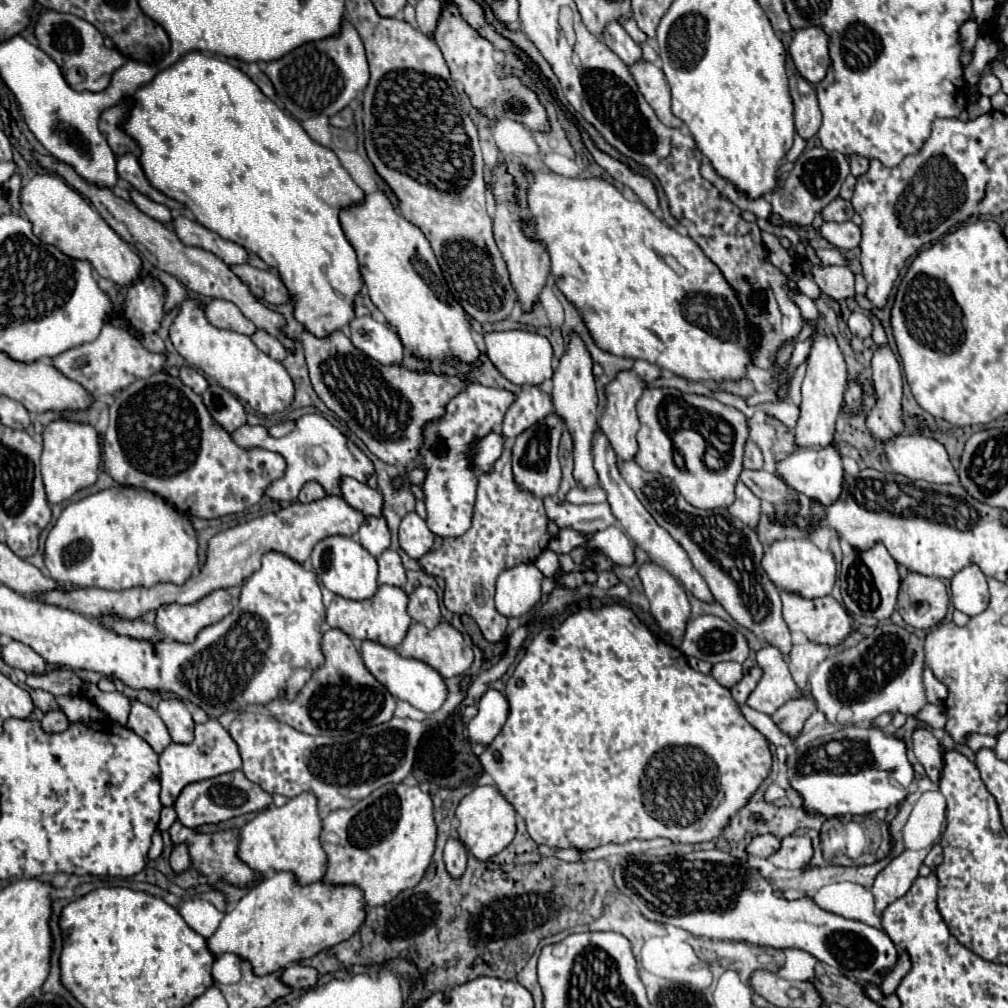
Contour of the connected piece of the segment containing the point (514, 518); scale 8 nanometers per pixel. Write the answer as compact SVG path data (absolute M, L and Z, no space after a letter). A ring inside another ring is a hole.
M507 445L489 473L479 475L473 525L461 537L443 539L441 547L417 559L425 573L445 579L445 607L453 613L467 613L479 625L483 637L497 643L505 637L507 619L493 605L495 579L503 569L517 563L533 563L547 547L551 535L547 531L547 515L543 501L529 491L519 489L511 473L511 447Z

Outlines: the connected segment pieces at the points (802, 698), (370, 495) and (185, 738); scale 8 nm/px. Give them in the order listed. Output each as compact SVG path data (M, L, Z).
M805 691L805 693L799 693L799 697L789 699L783 707L779 707L779 709L771 715L771 719L773 719L773 723L775 723L781 731L785 731L785 733L791 735L791 737L797 737L797 735L801 733L801 729L803 729L805 719L807 719L815 709L817 709L817 705L815 705L811 693Z
M343 479L341 481L341 491L345 501L361 511L365 517L383 517L383 495L377 489L371 489L369 485L363 485L355 479Z
M169 699L159 703L159 717L163 719L173 743L189 745L193 741L193 729L195 723L191 719L191 713L187 711L185 703L179 699Z

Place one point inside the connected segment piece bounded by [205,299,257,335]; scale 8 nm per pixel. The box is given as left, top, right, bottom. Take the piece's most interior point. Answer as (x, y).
(220, 313)

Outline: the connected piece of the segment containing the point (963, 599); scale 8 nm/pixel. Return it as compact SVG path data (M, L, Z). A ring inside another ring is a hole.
M967 565L951 579L951 601L953 607L969 617L979 615L987 609L989 589L987 577L979 565Z

